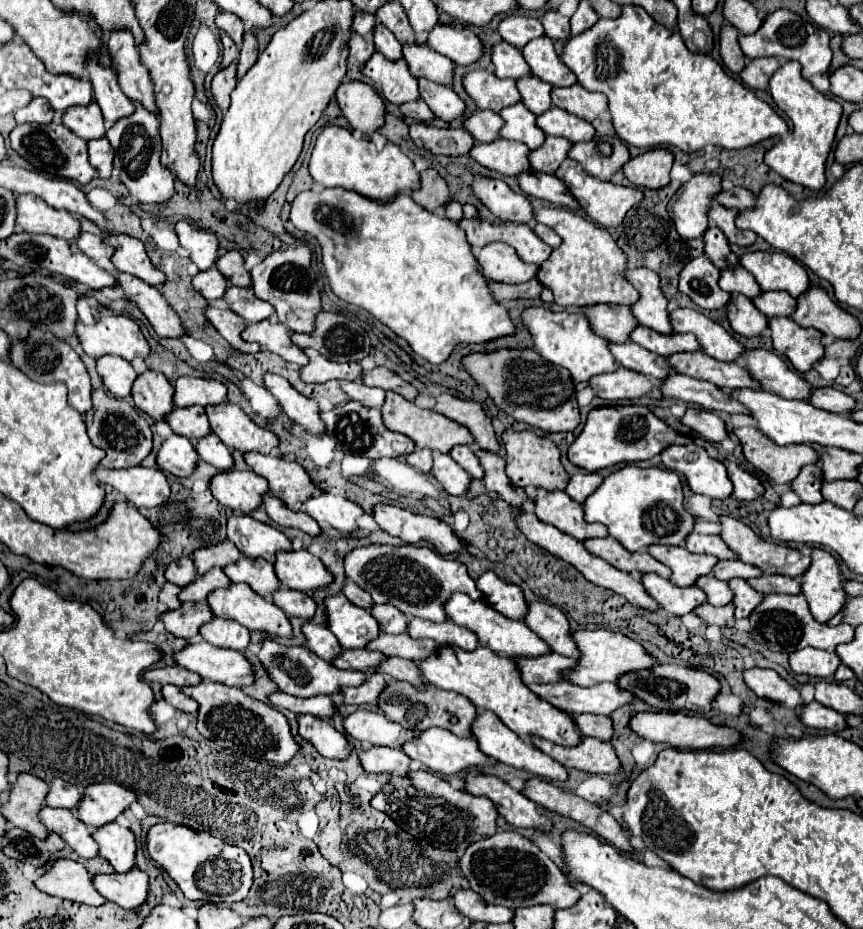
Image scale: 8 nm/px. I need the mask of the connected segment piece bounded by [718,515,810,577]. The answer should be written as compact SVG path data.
M722 515L718 521L720 521L720 527L722 527L720 537L738 555L740 561L756 565L764 573L778 573L778 575L788 575L788 577L798 577L808 569L810 557L802 555L798 549L790 549L790 547L784 547L784 545L778 545L778 543L766 543L750 527L746 527L744 523L740 523L740 521L736 521L728 515Z

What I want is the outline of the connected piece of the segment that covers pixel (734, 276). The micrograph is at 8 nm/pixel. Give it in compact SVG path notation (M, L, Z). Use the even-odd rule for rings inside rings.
M740 265L730 271L728 269L722 271L720 287L724 291L728 291L730 295L746 295L748 299L756 299L756 295L762 293L756 279L748 271L744 271L744 267L740 267Z

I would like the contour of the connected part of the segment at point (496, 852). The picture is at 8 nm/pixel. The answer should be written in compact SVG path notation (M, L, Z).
M516 831L496 833L488 839L472 843L458 865L470 881L472 891L492 905L516 909L548 903L554 909L568 909L580 899L580 891L568 883L568 877L554 865L554 861Z

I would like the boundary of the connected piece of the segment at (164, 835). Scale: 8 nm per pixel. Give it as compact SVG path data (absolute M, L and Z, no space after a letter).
M156 823L146 833L146 849L188 899L232 903L242 901L252 885L252 865L244 849L230 845L206 831L194 831L176 823Z

